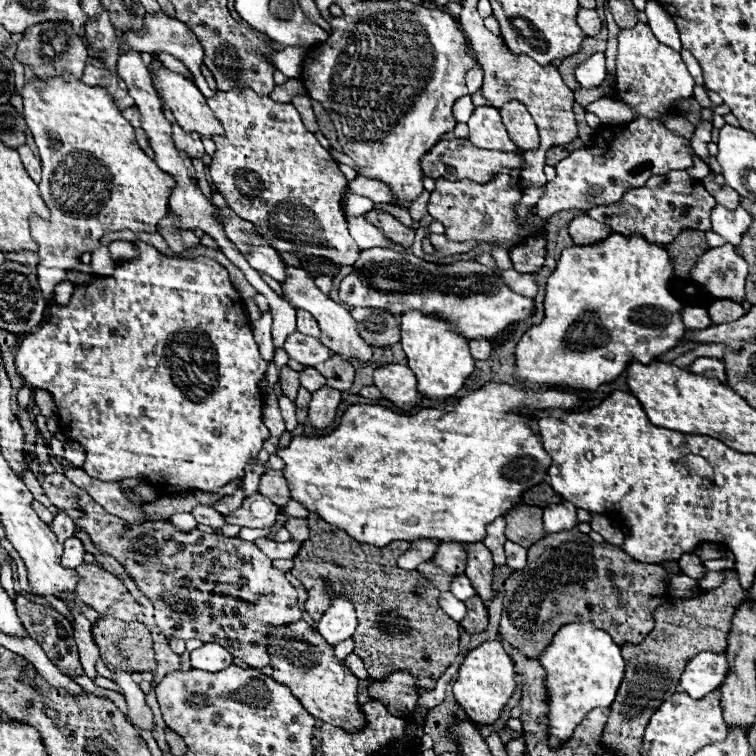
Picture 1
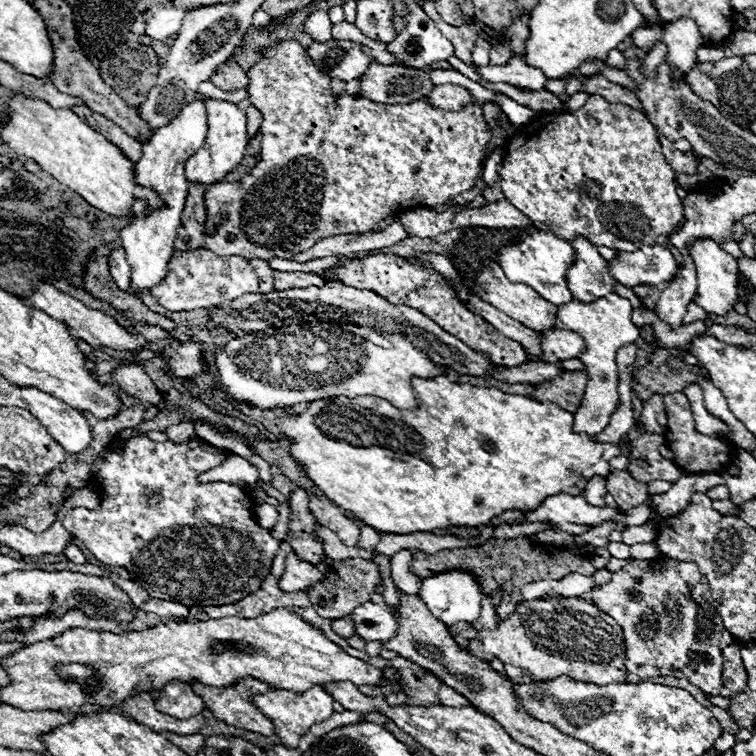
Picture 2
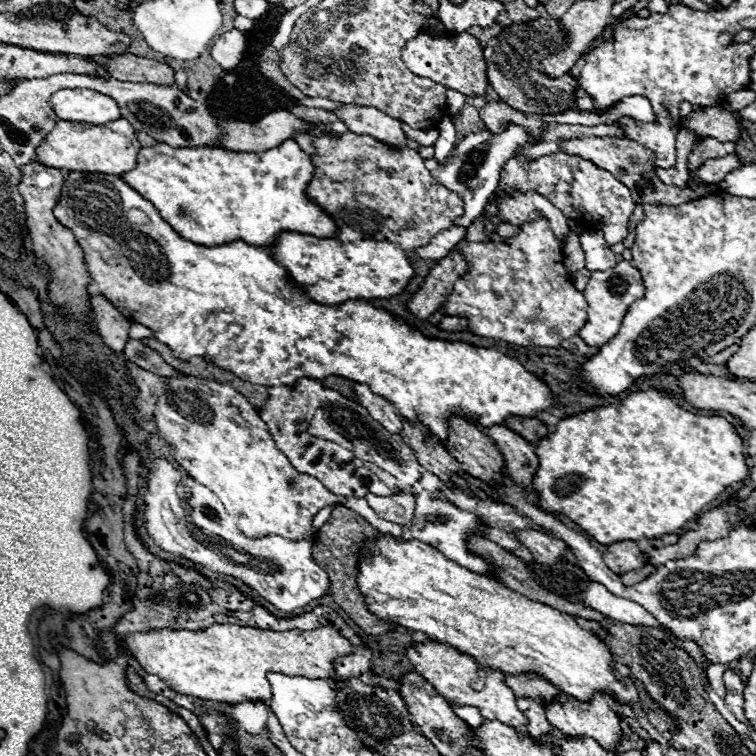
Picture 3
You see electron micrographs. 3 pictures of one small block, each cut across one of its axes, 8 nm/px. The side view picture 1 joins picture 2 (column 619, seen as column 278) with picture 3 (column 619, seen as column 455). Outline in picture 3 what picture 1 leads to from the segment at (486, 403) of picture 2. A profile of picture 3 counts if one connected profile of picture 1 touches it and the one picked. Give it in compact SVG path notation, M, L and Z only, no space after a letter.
M654 390L634 392L620 404L560 420L554 432L536 444L536 456L540 464L532 484L538 492L540 508L550 514L564 514L600 544L672 534L708 502L716 500L726 486L748 476L742 440L730 422L722 416L692 414L680 408L668 394Z

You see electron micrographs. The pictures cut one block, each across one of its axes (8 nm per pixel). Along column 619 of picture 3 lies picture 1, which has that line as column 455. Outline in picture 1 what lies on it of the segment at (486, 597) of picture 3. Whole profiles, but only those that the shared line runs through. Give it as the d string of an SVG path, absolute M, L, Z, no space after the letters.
M498 640L482 642L464 656L454 682L454 698L464 708L470 720L478 724L494 724L516 688L514 678L516 678L514 664L504 646Z

